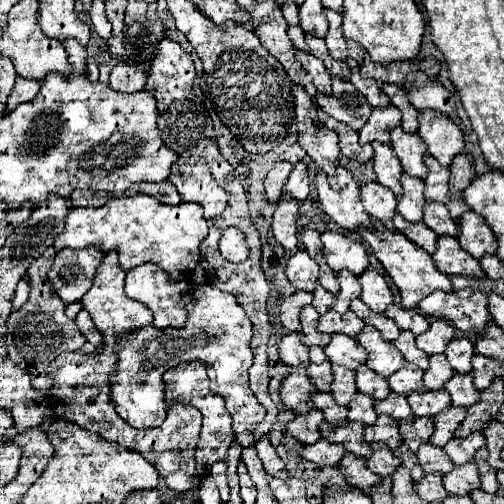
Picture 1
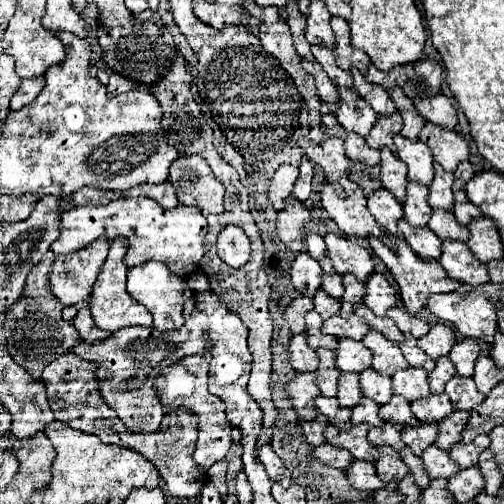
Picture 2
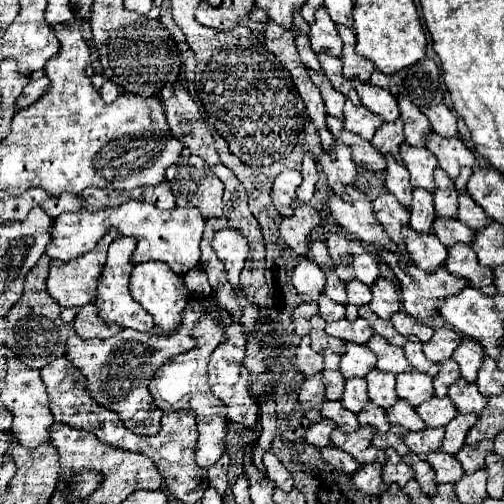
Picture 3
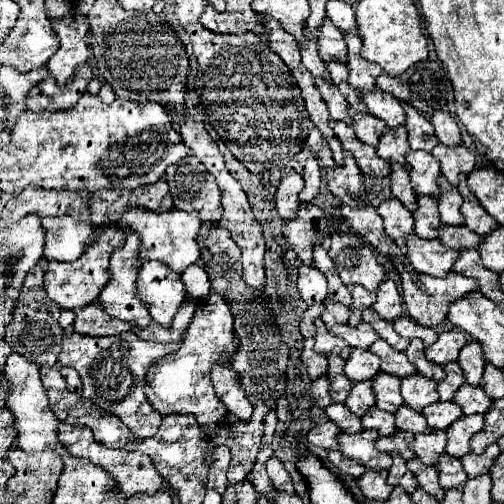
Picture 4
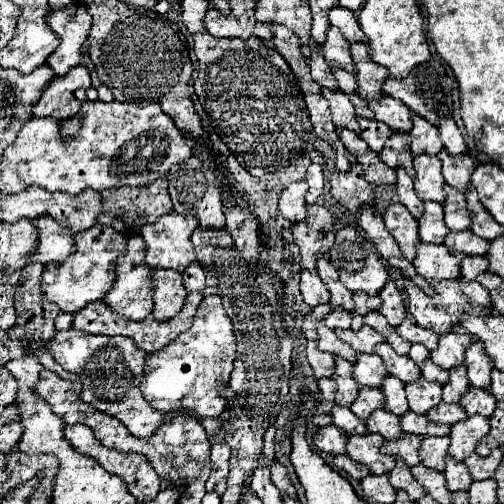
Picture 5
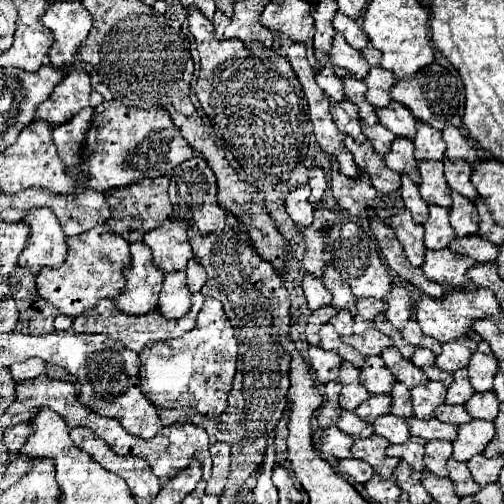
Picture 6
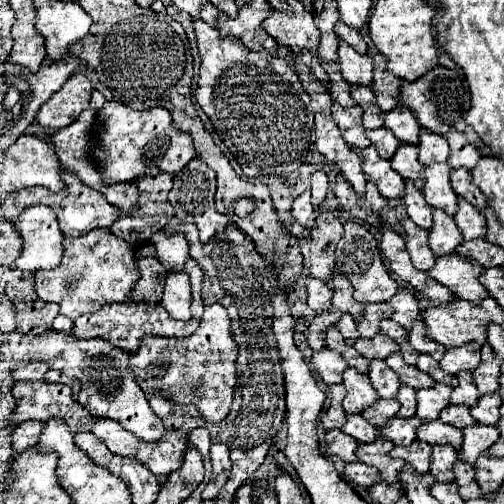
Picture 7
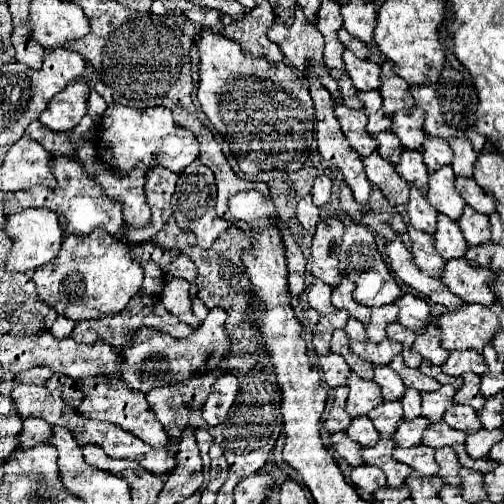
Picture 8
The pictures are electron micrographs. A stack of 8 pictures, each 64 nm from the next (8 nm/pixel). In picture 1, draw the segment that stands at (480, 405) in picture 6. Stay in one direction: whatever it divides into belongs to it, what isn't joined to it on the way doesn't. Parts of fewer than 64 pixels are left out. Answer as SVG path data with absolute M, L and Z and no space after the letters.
M454 374L444 388L450 392L452 404L456 406L472 406L480 400L480 392L472 384L472 374Z

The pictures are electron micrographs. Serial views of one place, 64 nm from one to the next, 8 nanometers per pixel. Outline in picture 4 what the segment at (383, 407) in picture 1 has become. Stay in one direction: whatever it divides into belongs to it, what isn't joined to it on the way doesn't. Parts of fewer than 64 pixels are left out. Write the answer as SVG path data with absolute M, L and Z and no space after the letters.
M402 404L396 412L394 412L394 418L396 418L396 428L398 430L410 430L414 434L418 432L430 432L432 428L426 424L424 416L420 416L420 412L416 410L410 410L406 404Z

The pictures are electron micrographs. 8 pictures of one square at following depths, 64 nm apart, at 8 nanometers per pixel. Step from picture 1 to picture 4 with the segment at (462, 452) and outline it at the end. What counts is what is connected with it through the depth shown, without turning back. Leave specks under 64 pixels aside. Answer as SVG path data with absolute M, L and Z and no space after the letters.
M490 444L482 454L468 452L468 454L464 454L464 458L460 458L460 460L462 460L462 466L464 466L466 474L474 478L474 476L478 476L478 474L486 474L486 472L490 470L490 466L492 466L492 460L494 460L498 454L500 454L498 444Z

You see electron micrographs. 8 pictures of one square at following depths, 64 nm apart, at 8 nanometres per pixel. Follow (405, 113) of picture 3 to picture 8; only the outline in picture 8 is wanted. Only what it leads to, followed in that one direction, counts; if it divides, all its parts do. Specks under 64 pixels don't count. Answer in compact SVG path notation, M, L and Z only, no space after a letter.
M426 136L422 144L422 156L428 170L438 170L444 164L452 164L452 150L446 140L436 140L432 136Z

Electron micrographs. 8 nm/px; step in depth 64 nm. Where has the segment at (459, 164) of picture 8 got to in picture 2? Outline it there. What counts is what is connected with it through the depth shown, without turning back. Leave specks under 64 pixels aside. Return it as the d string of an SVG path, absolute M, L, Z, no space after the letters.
M438 92L432 98L422 98L422 100L414 102L414 106L426 120L430 120L434 124L442 124L442 128L454 128L458 124L456 108L454 108L452 100L448 96L444 96L442 92Z

